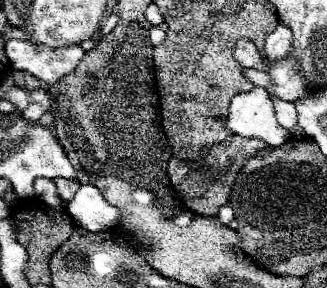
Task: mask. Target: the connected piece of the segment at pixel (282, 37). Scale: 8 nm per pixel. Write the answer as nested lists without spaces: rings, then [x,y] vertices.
[[[278,25],[276,31],[272,31],[266,37],[266,45],[264,45],[264,57],[266,61],[280,61],[286,59],[292,51],[292,31],[284,25]]]

